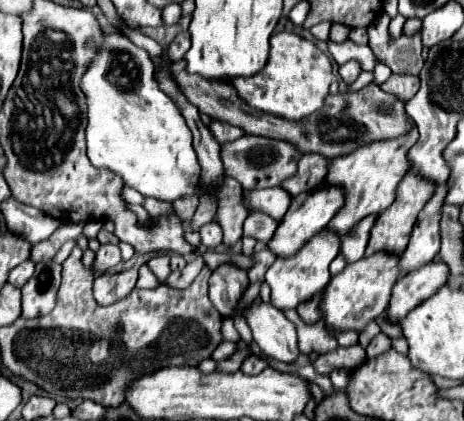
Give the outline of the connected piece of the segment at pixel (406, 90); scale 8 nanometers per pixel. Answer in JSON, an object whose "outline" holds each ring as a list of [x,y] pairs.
{"outline":[[[393,74],[385,84],[381,84],[381,90],[399,98],[401,102],[407,102],[419,90],[419,78],[417,76],[397,76],[397,74]]]}

